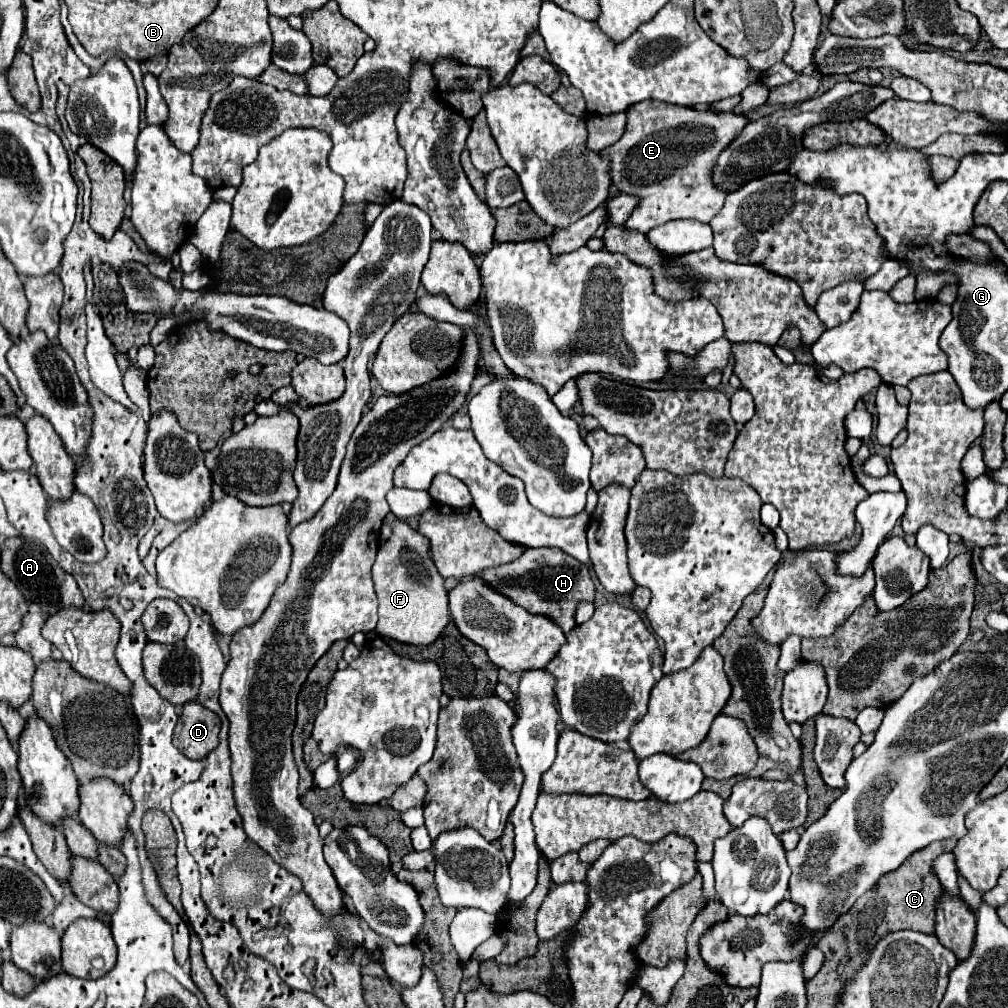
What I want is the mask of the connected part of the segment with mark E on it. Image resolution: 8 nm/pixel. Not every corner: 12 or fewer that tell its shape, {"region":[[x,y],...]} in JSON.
{"region":[[643,100],[599,152],[639,198],[623,226],[709,222],[745,114]]}

